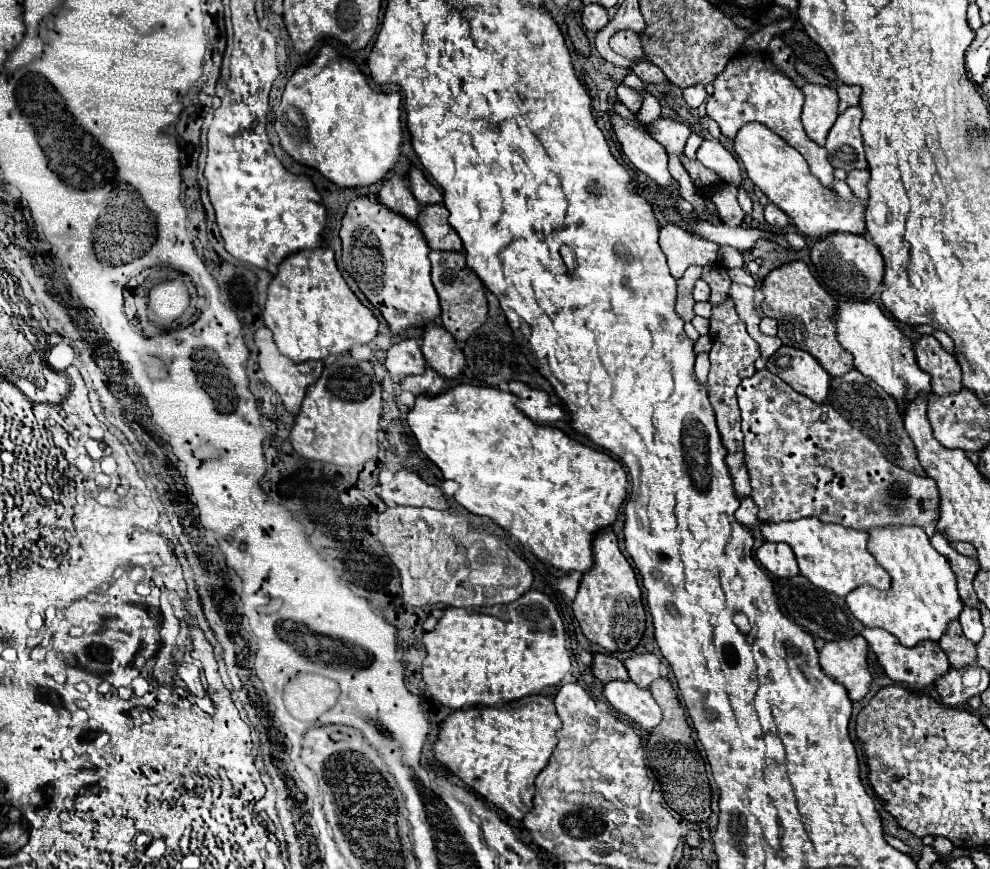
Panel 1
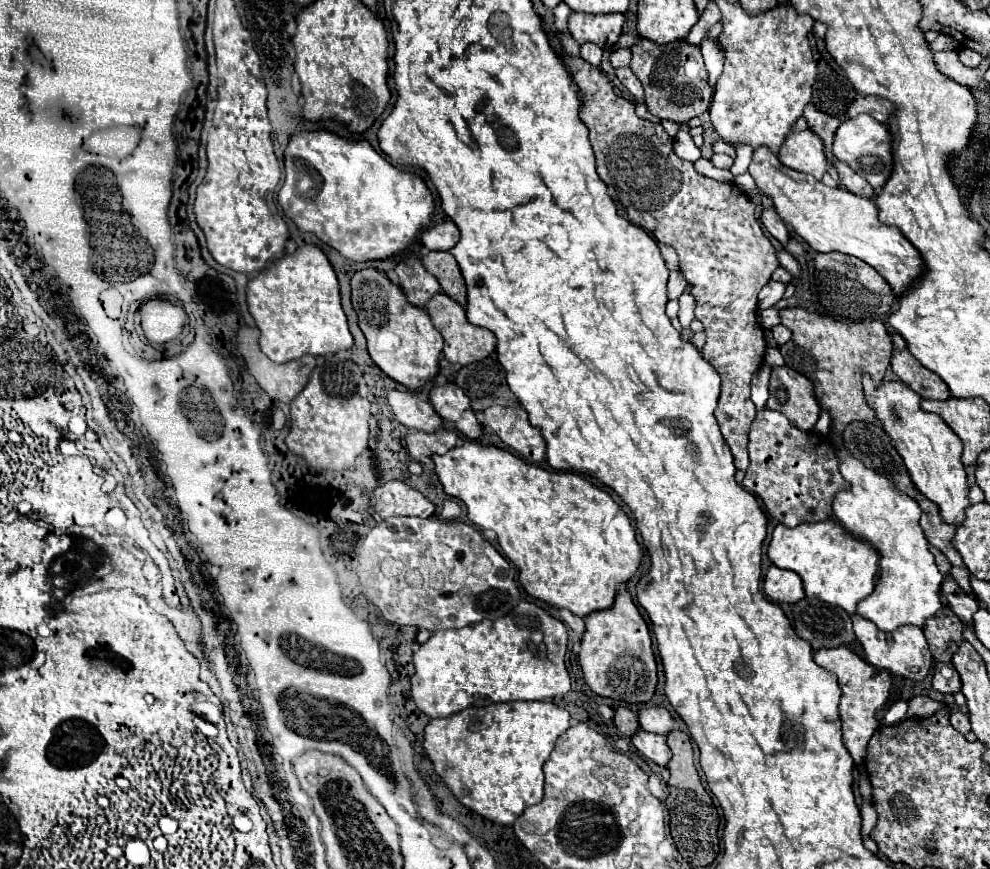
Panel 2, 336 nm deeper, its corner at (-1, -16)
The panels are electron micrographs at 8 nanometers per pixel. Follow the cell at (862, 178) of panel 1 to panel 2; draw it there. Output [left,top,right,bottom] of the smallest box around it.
[837,162,875,198]

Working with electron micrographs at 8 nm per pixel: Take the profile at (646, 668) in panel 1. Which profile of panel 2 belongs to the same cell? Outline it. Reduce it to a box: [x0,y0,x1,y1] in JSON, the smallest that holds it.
[639,706,675,734]

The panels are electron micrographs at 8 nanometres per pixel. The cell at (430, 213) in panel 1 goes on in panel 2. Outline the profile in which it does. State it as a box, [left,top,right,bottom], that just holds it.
[423,250,467,306]

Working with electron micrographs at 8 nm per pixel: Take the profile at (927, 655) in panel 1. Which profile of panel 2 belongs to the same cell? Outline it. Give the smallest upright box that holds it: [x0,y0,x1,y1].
[853,614,933,680]

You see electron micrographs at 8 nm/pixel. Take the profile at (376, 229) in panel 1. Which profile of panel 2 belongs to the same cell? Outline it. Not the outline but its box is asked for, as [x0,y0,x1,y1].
[351,268,443,390]

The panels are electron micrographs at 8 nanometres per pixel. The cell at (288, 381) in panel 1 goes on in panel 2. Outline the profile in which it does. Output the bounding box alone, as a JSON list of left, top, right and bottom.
[237,326,315,400]

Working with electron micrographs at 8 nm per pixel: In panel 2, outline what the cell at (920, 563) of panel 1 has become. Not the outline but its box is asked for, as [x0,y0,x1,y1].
[833,436,943,632]

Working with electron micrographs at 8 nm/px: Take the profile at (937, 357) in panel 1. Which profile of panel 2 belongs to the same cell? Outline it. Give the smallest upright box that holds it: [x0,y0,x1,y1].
[891,352,951,400]

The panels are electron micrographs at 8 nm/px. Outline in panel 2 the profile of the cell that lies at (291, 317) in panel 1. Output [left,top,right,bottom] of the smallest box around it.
[247,246,355,364]

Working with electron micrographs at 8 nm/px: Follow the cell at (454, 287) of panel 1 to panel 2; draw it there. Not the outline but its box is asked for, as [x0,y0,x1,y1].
[427,292,495,366]

